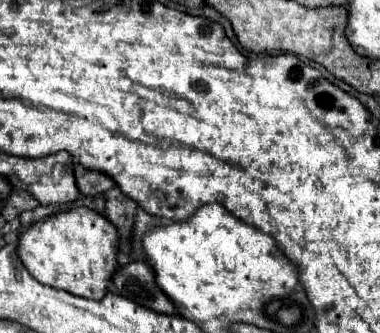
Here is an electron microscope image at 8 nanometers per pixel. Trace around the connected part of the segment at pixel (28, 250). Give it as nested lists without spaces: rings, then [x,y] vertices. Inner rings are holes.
[[[74,208],[32,224],[20,234],[18,254],[38,282],[74,296],[100,300],[112,284],[112,274],[118,270],[118,244],[118,230],[104,216],[90,208]]]

